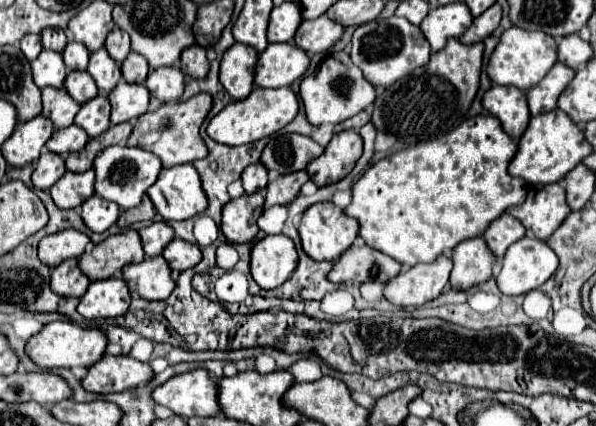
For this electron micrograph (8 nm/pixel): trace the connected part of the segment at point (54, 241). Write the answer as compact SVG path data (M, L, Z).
M68 228L52 236L44 236L38 244L38 256L44 264L54 268L66 258L78 258L84 252L88 242L90 238L84 232Z

